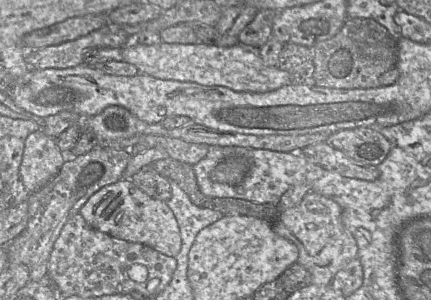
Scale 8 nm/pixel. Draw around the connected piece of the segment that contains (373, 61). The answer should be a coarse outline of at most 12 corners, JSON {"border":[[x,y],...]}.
{"border":[[350,18],[313,48],[312,84],[372,89],[397,66],[398,37]]}

